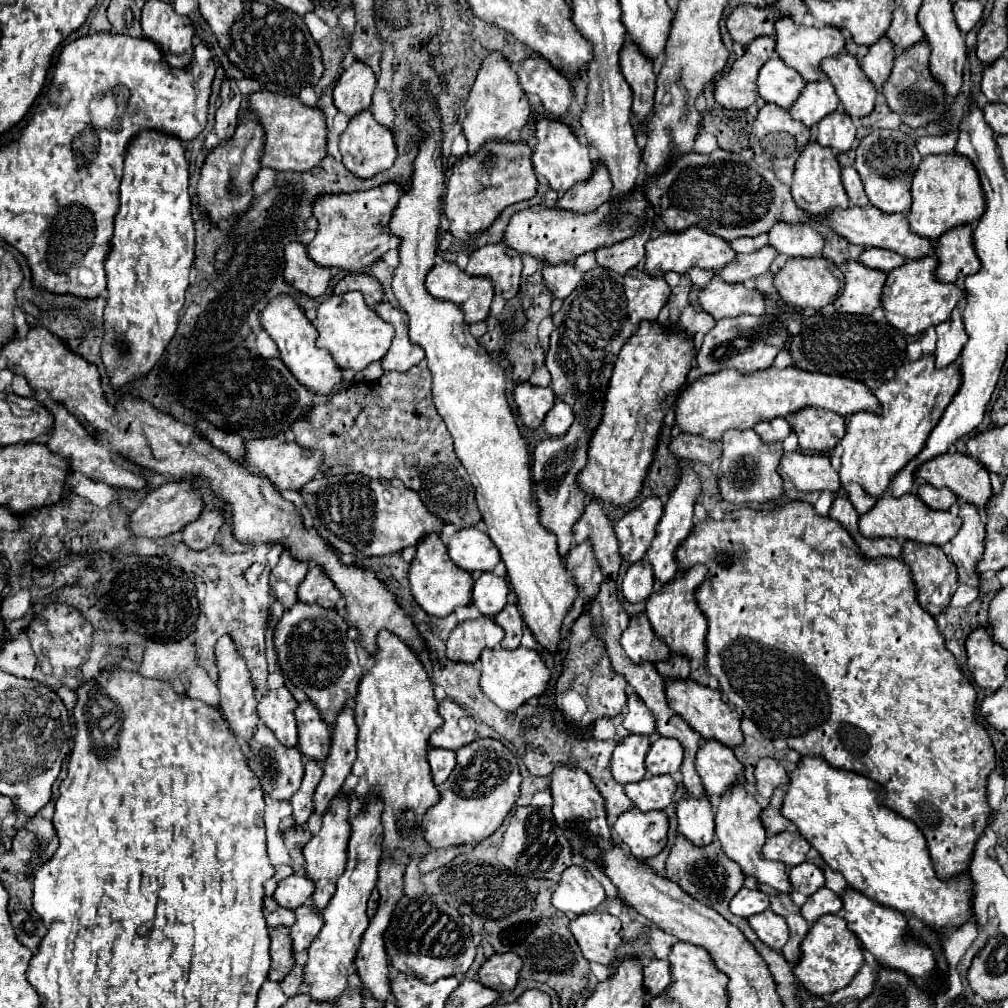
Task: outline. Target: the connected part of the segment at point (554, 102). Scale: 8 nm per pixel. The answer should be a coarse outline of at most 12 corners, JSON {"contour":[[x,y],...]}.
{"contour":[[544,58],[520,62],[526,94],[550,114],[564,116],[574,86]]}

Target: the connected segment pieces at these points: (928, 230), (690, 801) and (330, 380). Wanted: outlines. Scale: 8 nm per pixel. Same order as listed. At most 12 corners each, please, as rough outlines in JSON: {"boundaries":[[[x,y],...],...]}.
{"boundaries":[[[924,156],[910,230],[936,240],[984,214],[968,158]],[[688,794],[676,806],[678,834],[694,846],[714,838],[710,798]],[[290,294],[260,324],[298,382],[336,394],[342,372],[316,348],[316,328]]]}

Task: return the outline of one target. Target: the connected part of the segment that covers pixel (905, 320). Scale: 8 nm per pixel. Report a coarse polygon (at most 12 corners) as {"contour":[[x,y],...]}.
{"contour":[[936,258],[888,272],[888,322],[916,336],[966,298],[936,280]]}

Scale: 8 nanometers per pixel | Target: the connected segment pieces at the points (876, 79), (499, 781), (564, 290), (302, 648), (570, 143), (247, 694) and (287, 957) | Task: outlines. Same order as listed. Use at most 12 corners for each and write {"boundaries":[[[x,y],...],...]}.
{"boundaries":[[[882,36],[862,58],[864,74],[880,88],[894,66],[894,44]],[[500,740],[428,752],[434,848],[488,838],[520,794]],[[570,262],[544,266],[544,282],[564,300],[582,280]],[[296,602],[282,672],[330,728],[362,678],[340,612]],[[538,118],[536,174],[564,194],[592,176],[590,148],[566,124]],[[230,634],[216,642],[220,708],[246,744],[260,722]],[[278,926],[270,932],[272,966],[268,978],[282,982],[294,968],[290,930]]]}

